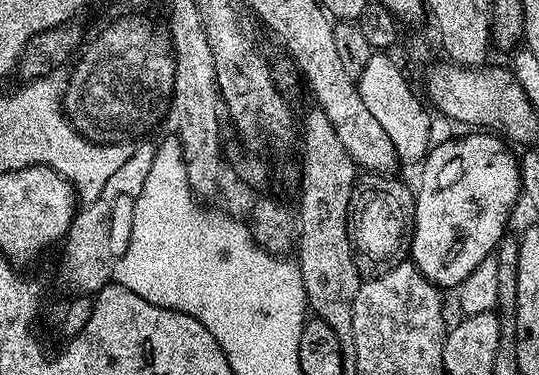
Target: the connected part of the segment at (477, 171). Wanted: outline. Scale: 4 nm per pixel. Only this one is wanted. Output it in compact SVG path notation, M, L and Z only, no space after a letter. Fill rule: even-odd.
M473 130L470 133L470 136L461 136L458 140L434 143L420 165L421 181L415 184L417 205L407 248L414 269L442 290L456 289L465 281L467 274L479 266L479 262L494 255L497 244L507 235L508 228L505 227L517 204L517 196L519 200L522 195L521 166L515 152L513 156L514 149L500 135L485 130Z

